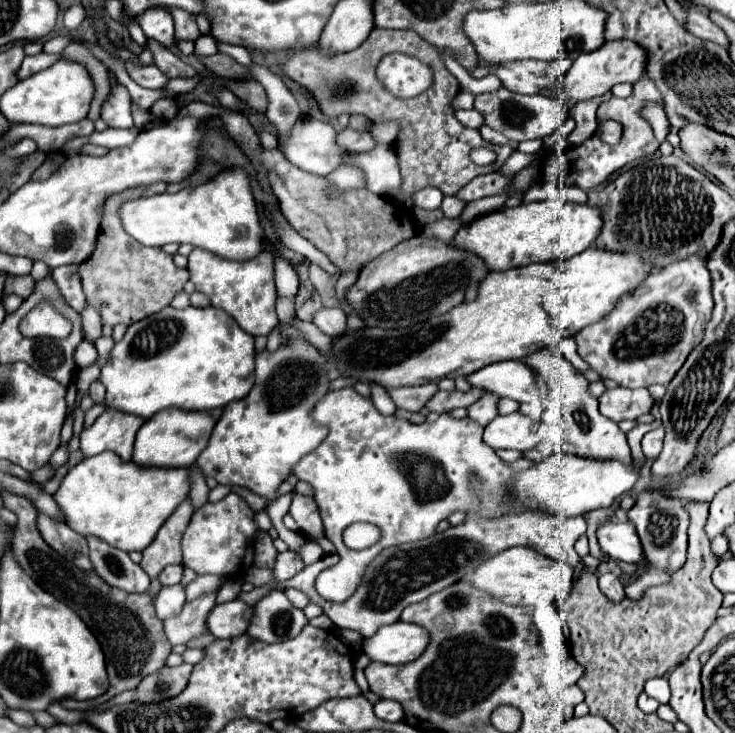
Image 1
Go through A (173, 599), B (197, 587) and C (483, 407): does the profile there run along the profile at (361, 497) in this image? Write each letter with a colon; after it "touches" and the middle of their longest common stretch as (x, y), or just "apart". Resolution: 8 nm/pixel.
A: apart
B: apart
C: touches (474, 421)

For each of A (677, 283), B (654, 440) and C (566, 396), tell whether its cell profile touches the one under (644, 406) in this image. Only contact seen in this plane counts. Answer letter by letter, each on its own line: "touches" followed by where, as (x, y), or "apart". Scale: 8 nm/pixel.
A: touches (633, 388)
B: apart
C: touches (603, 414)

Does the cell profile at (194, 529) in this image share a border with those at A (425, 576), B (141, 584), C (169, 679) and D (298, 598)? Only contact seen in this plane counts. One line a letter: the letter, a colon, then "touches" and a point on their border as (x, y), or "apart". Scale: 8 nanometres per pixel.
A: touches (246, 571)
B: apart
C: apart
D: apart

